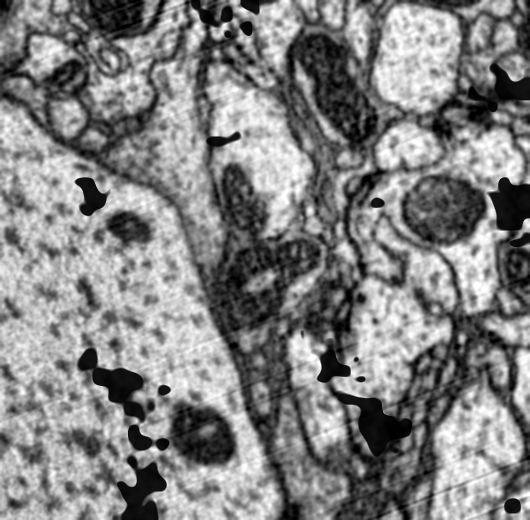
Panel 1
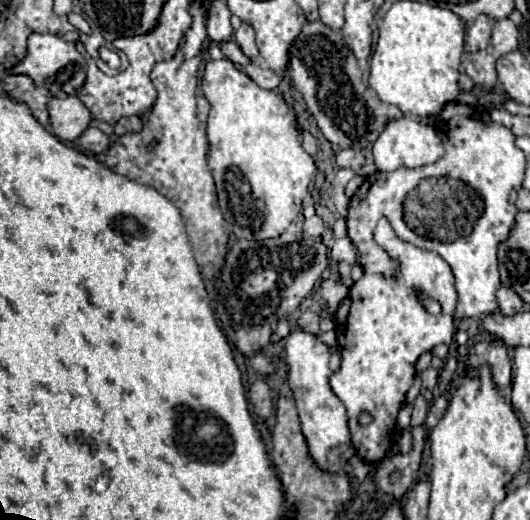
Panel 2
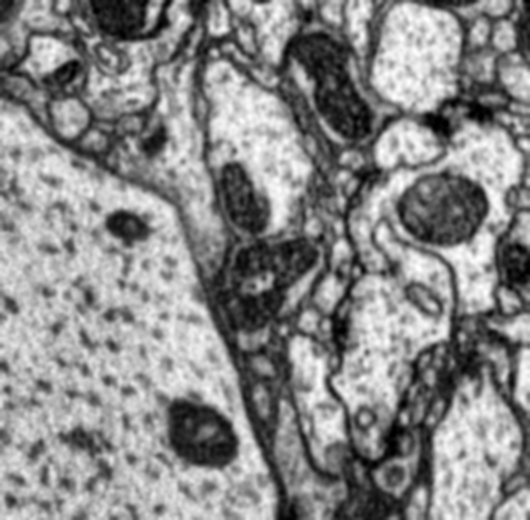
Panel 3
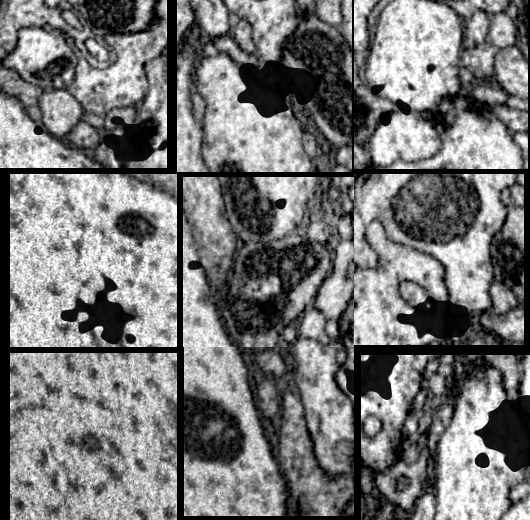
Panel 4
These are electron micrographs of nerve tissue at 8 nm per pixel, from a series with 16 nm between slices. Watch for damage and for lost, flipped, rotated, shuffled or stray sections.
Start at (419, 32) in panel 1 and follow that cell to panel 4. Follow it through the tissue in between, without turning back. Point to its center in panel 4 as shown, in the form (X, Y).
(414, 60)

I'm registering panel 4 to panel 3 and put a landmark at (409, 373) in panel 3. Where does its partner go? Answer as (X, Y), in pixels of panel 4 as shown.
(416, 381)

